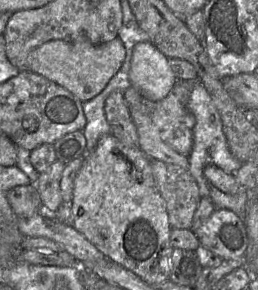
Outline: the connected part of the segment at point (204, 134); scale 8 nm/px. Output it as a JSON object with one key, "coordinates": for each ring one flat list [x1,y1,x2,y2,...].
{"coordinates":[[196,81,193,86,187,102,187,109,193,114,195,124,193,127,193,145,188,155,188,169,191,176,194,177,197,186,202,183,210,183,203,175,205,166,211,164,222,169,226,173,234,174,240,169,242,163,231,153,226,137,222,129,222,121,218,110,204,86]]}

